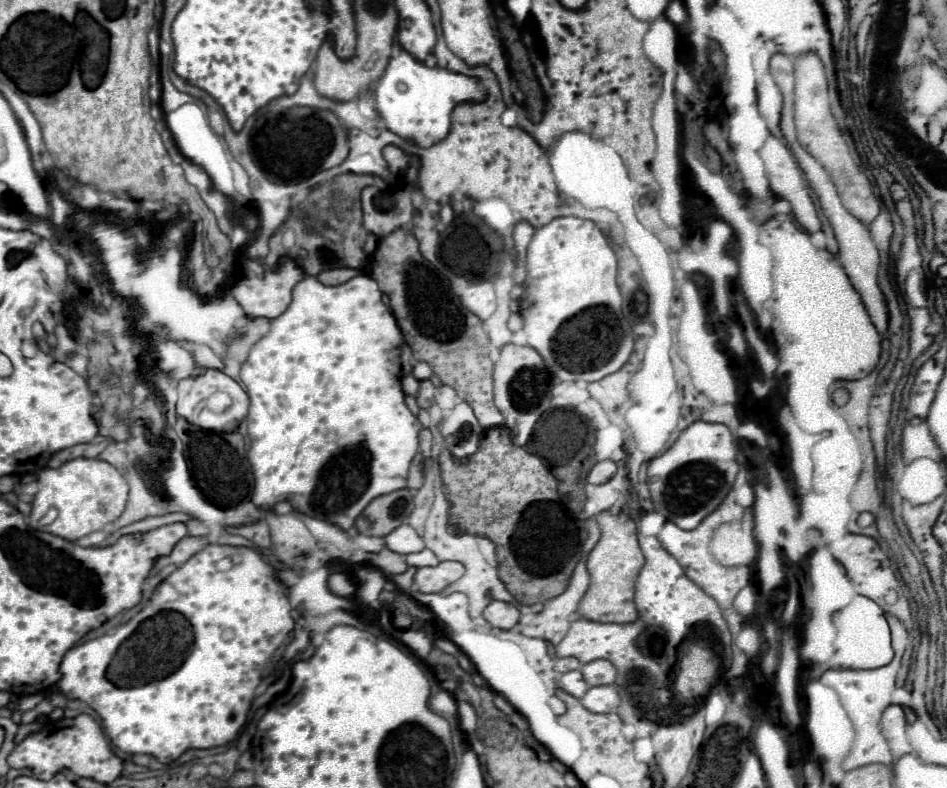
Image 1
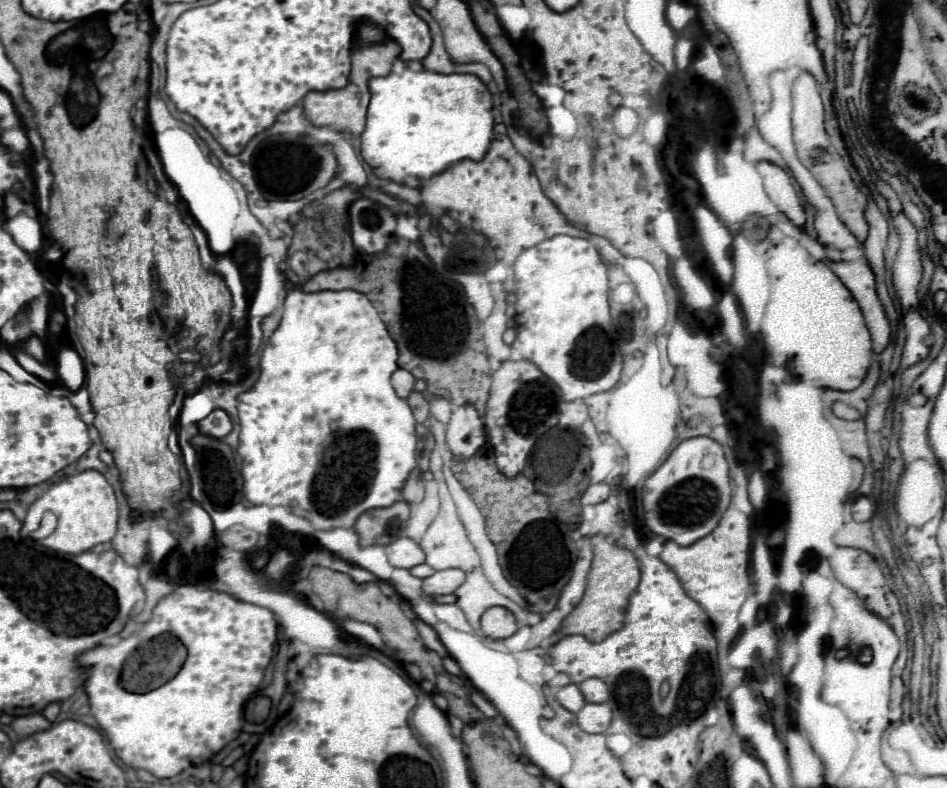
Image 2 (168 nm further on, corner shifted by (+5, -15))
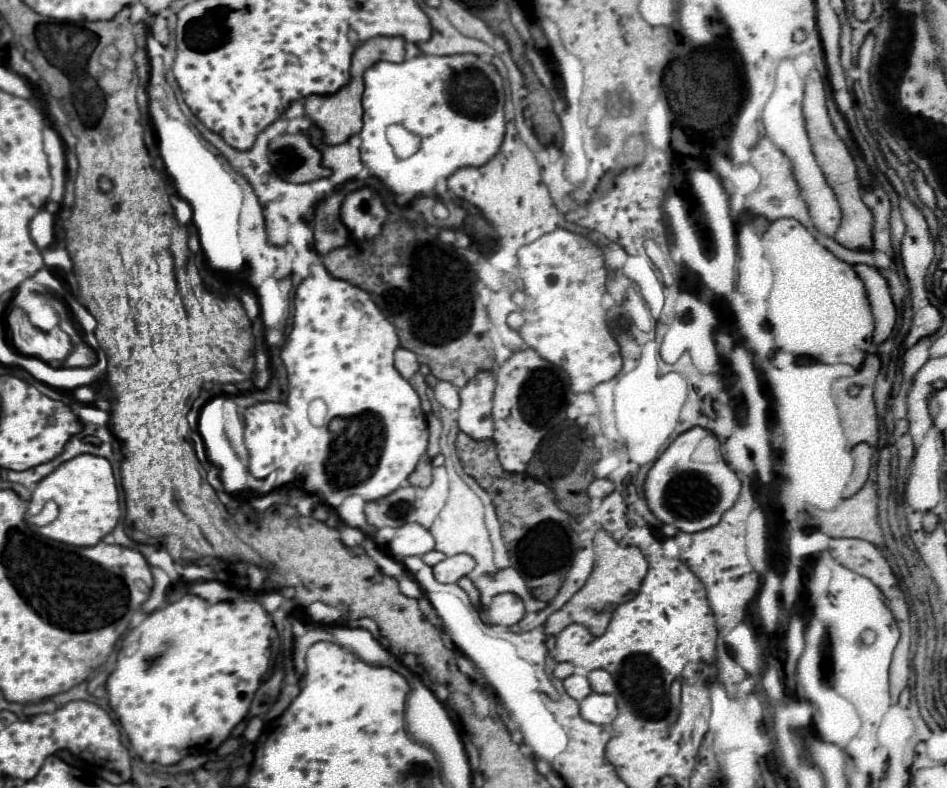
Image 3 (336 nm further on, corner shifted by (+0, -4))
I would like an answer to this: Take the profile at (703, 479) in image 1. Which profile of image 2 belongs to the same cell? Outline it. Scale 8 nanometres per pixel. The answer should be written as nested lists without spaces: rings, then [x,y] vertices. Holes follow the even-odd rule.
[[[692,437],[682,441],[672,453],[670,457],[646,479],[644,483],[644,521],[648,525],[648,529],[656,535],[662,535],[666,539],[676,541],[678,545],[692,545],[694,541],[706,537],[722,519],[728,503],[732,497],[732,481],[730,481],[730,467],[726,463],[722,445],[716,443],[710,437]],[[718,453],[720,455],[720,463],[714,463],[712,467],[704,467],[702,461],[706,455]]]

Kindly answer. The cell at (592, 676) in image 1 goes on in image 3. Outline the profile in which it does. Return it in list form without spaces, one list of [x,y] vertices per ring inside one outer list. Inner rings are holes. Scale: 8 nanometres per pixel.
[[[593,670],[587,674],[593,692],[601,692],[601,694],[611,694],[615,690],[615,680],[609,672],[605,670]]]

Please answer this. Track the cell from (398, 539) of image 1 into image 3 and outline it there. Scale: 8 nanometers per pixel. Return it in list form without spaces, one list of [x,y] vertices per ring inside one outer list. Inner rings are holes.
[[[403,524],[397,528],[397,536],[389,544],[389,552],[393,558],[405,558],[405,556],[423,556],[435,548],[437,542],[433,540],[431,532],[423,528],[421,524]]]

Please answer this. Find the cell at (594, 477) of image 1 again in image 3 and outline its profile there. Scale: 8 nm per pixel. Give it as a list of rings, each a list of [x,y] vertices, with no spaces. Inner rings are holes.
[[[593,480],[589,484],[589,488],[587,488],[587,494],[591,498],[605,498],[605,496],[609,496],[613,492],[613,488],[615,486],[613,486],[611,480]]]

